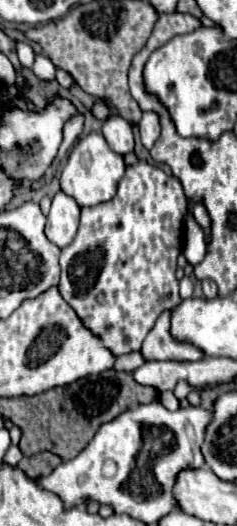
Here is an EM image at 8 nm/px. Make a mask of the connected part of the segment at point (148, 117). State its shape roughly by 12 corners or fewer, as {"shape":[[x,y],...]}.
{"shape":[[143,112],[139,136],[145,148],[151,148],[161,134],[159,116]]}

